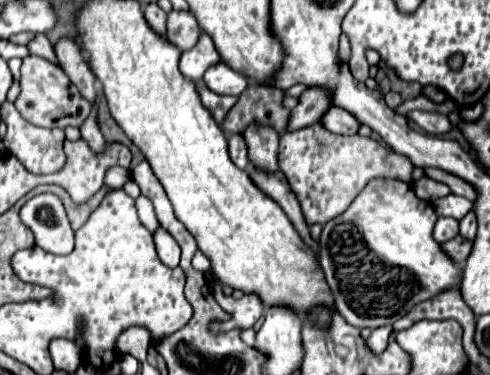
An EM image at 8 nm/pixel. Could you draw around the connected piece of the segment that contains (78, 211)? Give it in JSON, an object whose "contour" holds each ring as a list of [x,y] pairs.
{"contour":[[[102,186],[98,192],[96,192],[96,196],[92,196],[86,204],[72,204],[72,200],[66,200],[64,202],[64,206],[66,206],[66,212],[68,212],[68,220],[70,220],[70,224],[72,224],[72,228],[74,230],[78,230],[86,220],[88,220],[88,216],[92,214],[92,210],[102,202],[102,198],[106,196],[106,192],[110,192],[112,188],[108,188],[108,186]]]}

